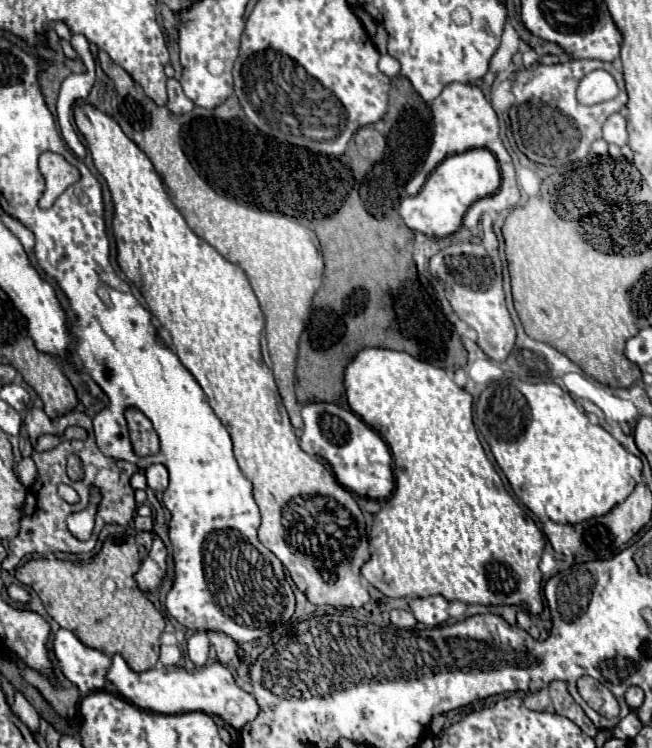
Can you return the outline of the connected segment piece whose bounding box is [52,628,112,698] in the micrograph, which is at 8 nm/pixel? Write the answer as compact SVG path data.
M62 628L54 634L52 648L64 676L78 686L82 698L90 692L112 688L108 680L108 670L112 666L110 656L84 646L70 630Z

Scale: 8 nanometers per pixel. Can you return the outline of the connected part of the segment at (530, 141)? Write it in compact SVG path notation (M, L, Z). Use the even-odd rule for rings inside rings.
M568 60L566 64L536 64L534 68L522 68L516 74L516 82L512 84L512 94L516 96L512 108L510 108L510 122L512 122L512 136L516 140L516 146L532 160L542 166L558 166L570 164L576 160L586 158L590 152L590 144L598 138L602 138L602 126L606 118L614 112L620 112L626 102L626 88L622 72L614 68L610 62L600 60ZM602 68L608 70L620 88L620 94L614 100L606 100L594 106L584 106L576 98L578 82L584 78L584 74Z

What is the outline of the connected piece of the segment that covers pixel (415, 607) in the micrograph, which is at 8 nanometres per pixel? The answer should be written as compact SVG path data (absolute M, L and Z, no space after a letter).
M440 594L416 598L410 602L410 606L412 606L412 614L416 616L416 620L426 624L426 626L440 626L448 620L450 602Z

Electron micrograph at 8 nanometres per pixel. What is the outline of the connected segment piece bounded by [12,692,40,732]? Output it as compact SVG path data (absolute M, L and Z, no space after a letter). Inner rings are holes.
M16 692L16 700L14 700L14 704L12 704L12 712L14 712L32 732L38 732L40 716L38 716L38 712L32 708L32 704L30 704L22 694L18 694L18 692Z

